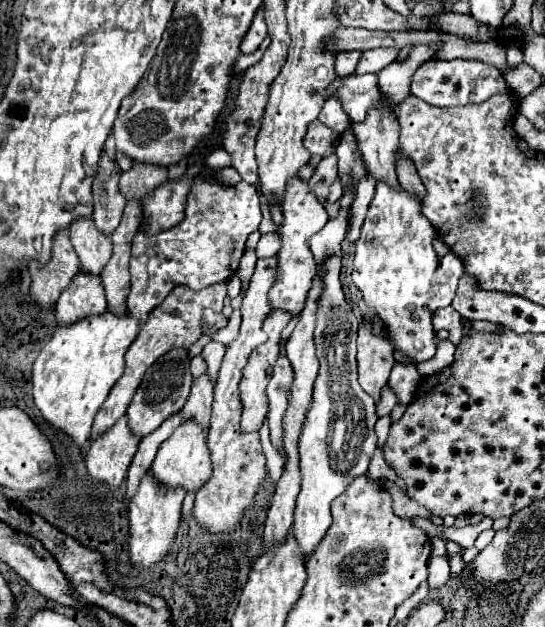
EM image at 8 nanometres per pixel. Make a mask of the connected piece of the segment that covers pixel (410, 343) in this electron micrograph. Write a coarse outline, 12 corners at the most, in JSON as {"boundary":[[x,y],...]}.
{"boundary":[[378,182],[352,270],[394,348],[436,354],[436,278],[418,196]]}

